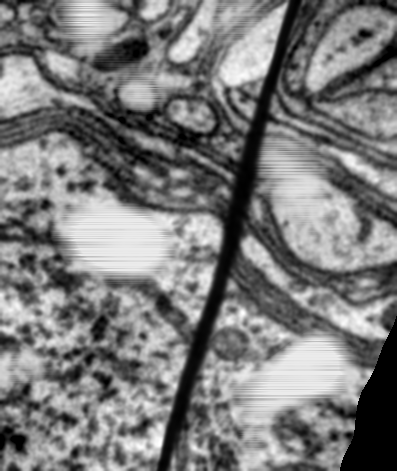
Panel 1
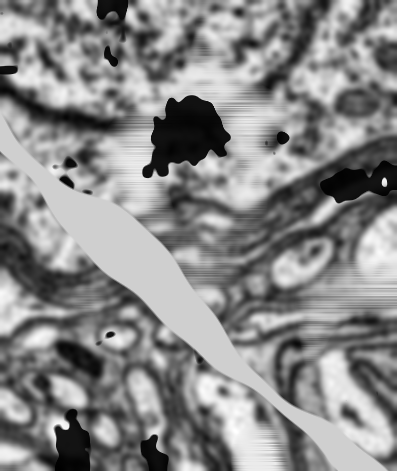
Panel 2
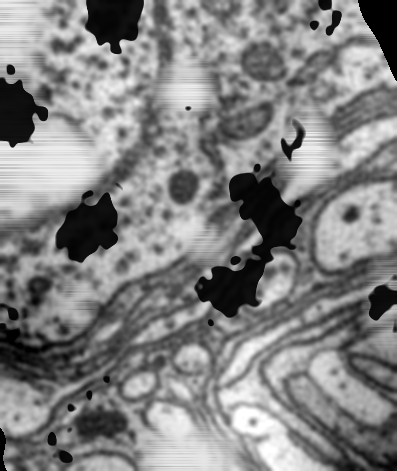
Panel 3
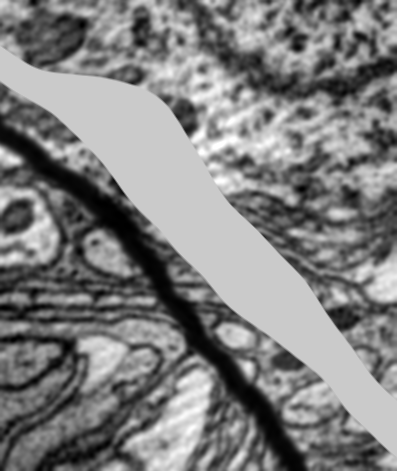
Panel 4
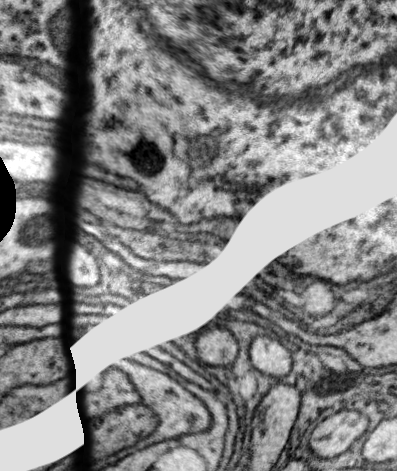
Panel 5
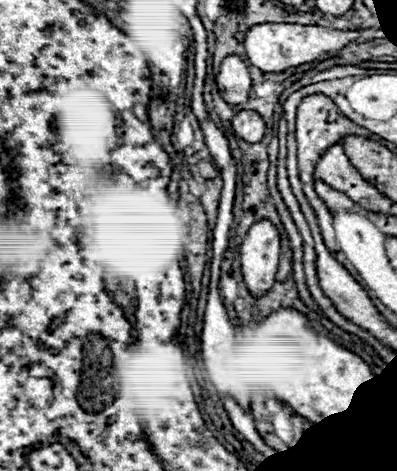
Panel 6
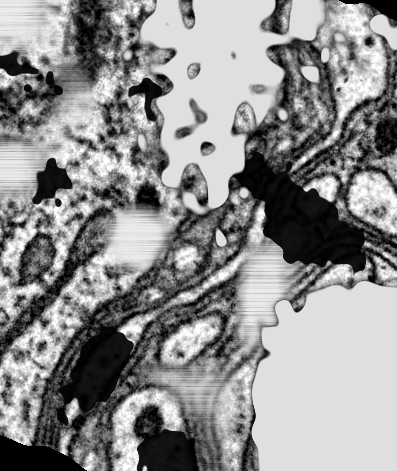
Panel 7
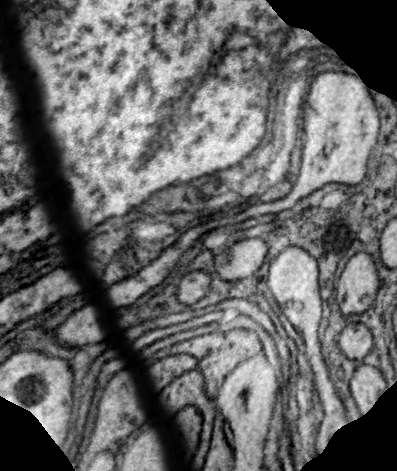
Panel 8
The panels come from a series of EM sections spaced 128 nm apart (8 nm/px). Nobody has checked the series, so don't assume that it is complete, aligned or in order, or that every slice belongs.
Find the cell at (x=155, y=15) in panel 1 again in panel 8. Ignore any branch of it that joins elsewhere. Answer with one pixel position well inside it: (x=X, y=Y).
(x=355, y=340)

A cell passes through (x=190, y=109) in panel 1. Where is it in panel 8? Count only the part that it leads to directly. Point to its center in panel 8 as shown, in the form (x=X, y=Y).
(x=196, y=285)

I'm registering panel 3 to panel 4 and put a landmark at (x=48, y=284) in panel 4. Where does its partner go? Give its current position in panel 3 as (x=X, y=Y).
(x=339, y=275)

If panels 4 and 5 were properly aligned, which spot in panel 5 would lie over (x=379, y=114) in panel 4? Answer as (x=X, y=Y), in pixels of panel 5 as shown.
(x=356, y=141)

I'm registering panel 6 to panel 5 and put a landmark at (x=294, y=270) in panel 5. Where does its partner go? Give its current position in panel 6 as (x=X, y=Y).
(x=152, y=86)

